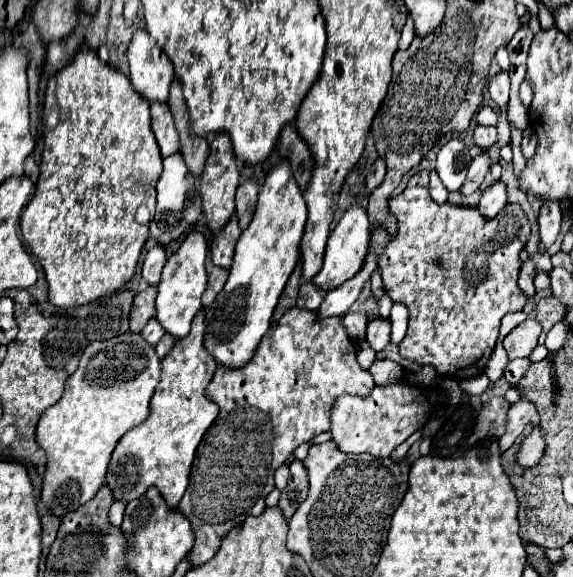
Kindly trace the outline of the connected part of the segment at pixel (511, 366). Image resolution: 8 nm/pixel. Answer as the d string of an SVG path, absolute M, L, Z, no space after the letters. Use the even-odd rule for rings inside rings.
M515 359L515 361L509 361L507 367L505 367L505 373L503 377L511 383L511 385L517 385L519 379L523 377L523 373L527 371L527 367L531 365L529 359Z

